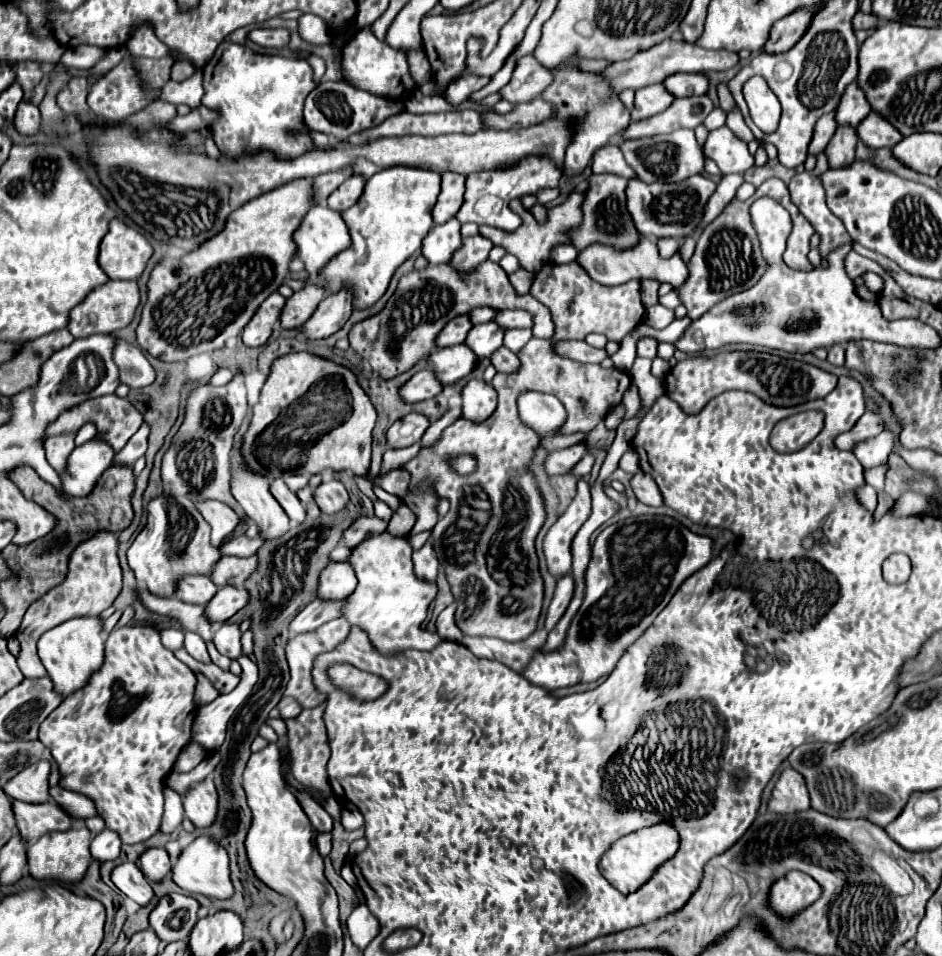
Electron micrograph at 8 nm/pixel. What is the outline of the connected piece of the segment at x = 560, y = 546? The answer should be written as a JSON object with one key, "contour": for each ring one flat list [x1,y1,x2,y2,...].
{"contour":[[578,480,578,496,566,508,566,512,556,520,556,524,548,530,544,538,544,556,548,564,548,572,554,578,562,578,570,572,572,556,570,544,580,526,590,516,590,486,586,480]]}

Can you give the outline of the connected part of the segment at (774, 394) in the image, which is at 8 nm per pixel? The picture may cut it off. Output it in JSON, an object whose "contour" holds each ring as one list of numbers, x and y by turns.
{"contour":[[718,352,714,356,690,356,682,362,678,362,674,368,670,369,670,372,665,378,666,394,676,400,682,410,686,414,696,414,700,412,712,398,716,398,718,394,726,392,726,390,746,390,746,392,752,392,756,396,760,396,764,402,768,404,774,404,774,406,796,406,796,404,802,404,802,402,808,402,808,400,816,400,816,398,822,398,822,396,828,396,834,388,836,388,836,376,834,374,828,374,816,366,810,366,806,362,800,362,800,360,786,360,786,358,780,358,780,356,774,356,774,354,768,354,768,352]]}

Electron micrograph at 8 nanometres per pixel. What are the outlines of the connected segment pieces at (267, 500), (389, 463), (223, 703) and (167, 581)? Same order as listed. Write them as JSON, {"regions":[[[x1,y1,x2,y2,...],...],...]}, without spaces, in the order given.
{"regions":[[[236,442,234,454,232,454,232,464,234,464,234,472,232,472,232,496,242,506,242,510,246,512,246,516,252,522,256,522,256,526,260,530,260,538,264,538,264,540,282,538,282,534,290,532,290,518,286,518,286,512,282,512,282,506,278,504,278,500,270,494,270,480,264,478,264,476,254,474,250,470,246,470,238,448,240,448,240,442]],[[414,444,414,446,404,448,404,450,386,450,380,474,386,474,386,470,394,470,394,468,404,466,408,460,412,460,418,454,418,450,420,450,420,444]],[[240,656,237,661,242,668,238,686,230,694,218,696,214,702,202,706,196,714,192,740,204,746,206,750,218,750,218,746,224,742,226,724,230,716,246,700,258,680,258,668,248,656]],[[158,496,148,504,148,522,128,550,128,564,136,580,146,584,152,594,172,596,180,576,208,574,220,556,220,550,210,544,210,526,196,506,182,506,176,498]]]}

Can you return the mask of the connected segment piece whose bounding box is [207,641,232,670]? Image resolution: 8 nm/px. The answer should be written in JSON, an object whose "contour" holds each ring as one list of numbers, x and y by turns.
{"contour":[[211,641,207,643,207,649,208,649,209,655,211,657,211,660,214,664,219,666,223,670,229,670,230,664,232,662,231,659,220,654,217,651,214,643]]}

